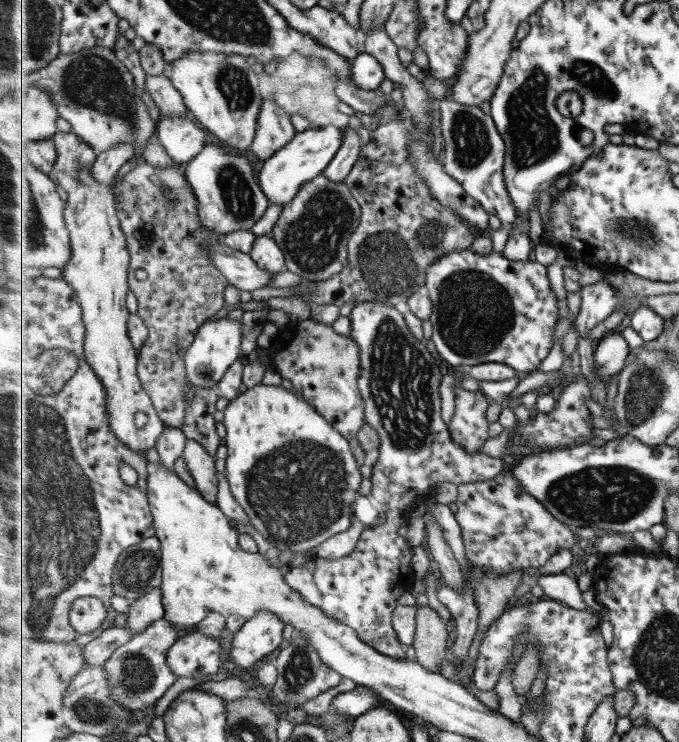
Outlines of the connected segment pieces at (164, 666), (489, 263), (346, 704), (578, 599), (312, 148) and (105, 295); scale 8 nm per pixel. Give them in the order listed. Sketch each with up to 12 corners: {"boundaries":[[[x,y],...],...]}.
{"boundaries":[[[159,619],[104,665],[112,698],[133,712],[175,684],[182,633]],[[472,248],[427,271],[452,366],[539,369],[559,297],[547,265]],[[369,686],[333,698],[333,708],[357,718],[385,704]],[[563,572],[529,582],[541,586],[547,599],[575,610],[589,610],[579,582]],[[343,128],[299,131],[265,162],[258,182],[270,204],[289,205],[323,174]],[[111,186],[67,198],[86,359],[119,441],[146,455],[167,426],[139,378],[131,251]]]}

